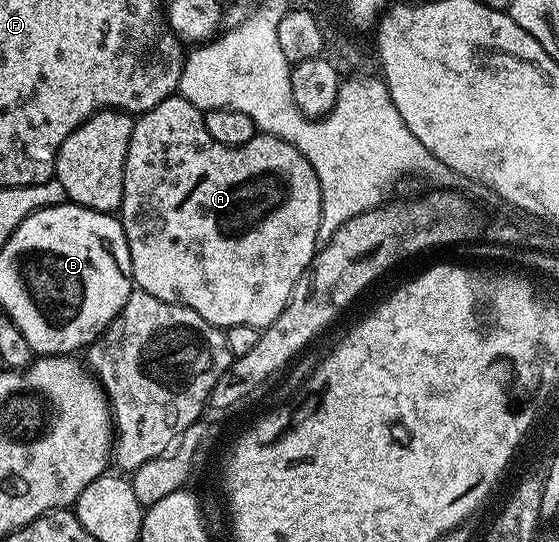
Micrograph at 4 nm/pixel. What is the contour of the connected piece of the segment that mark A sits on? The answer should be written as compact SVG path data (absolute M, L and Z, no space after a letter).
M165 96L155 104L149 105L144 112L141 118L135 119L132 128L132 139L128 145L124 171L124 198L120 201L118 211L120 223L124 225L124 235L132 261L131 277L139 289L159 298L172 297L179 300L192 310L197 310L207 322L217 328L228 328L236 323L259 328L267 327L282 312L295 282L318 253L316 233L320 227L320 185L314 168L285 138L279 138L277 134L258 132L243 144L227 145L219 142L214 136L210 136L201 110L193 102L187 102L183 96Z

